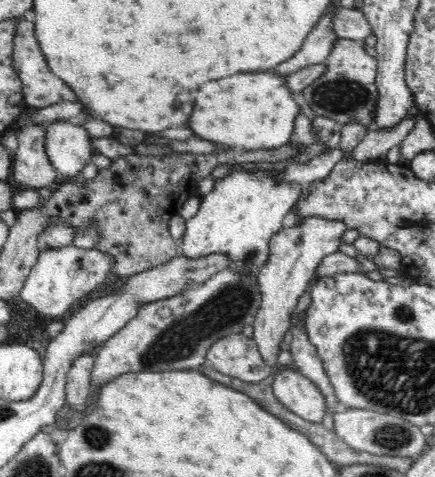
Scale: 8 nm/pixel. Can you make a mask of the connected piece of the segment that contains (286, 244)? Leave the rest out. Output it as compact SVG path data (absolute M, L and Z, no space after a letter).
M309 217L304 219L301 226L281 228L269 241L269 261L260 268L257 281L260 285L260 305L252 324L252 338L259 346L259 354L263 362L278 367L278 353L283 335L289 331L291 317L299 305L299 297L309 289L311 281L316 280L315 269L323 257L339 252L339 245L343 243L341 237L347 228L341 222L324 218Z

